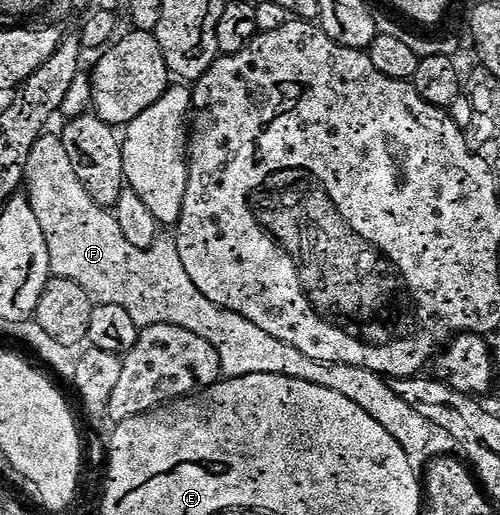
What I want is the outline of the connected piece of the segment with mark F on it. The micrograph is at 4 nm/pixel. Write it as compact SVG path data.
M39 137L26 164L24 178L25 184L31 185L28 196L47 237L54 277L80 283L95 302L124 307L139 327L179 325L200 335L200 339L208 339L220 355L226 377L280 375L328 387L344 395L344 399L352 399L352 403L368 411L368 415L372 415L372 419L376 419L376 423L400 443L411 461L421 462L421 457L430 449L430 440L436 436L436 430L424 415L408 407L408 403L392 391L387 378L364 367L329 365L326 361L308 359L304 351L296 351L296 347L276 339L276 335L260 331L256 323L204 299L188 271L184 271L184 263L177 251L161 247L141 249L128 241L121 220L90 197L76 168L75 158L67 149L54 137Z

